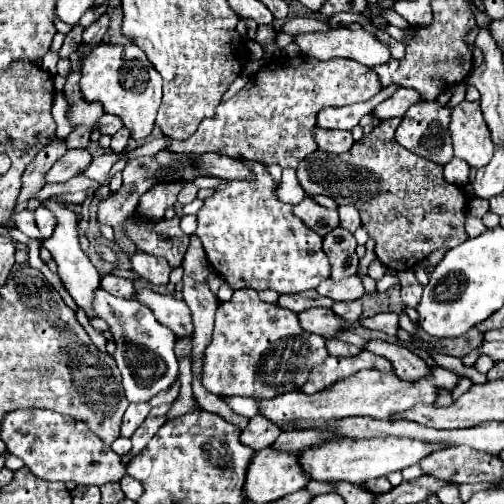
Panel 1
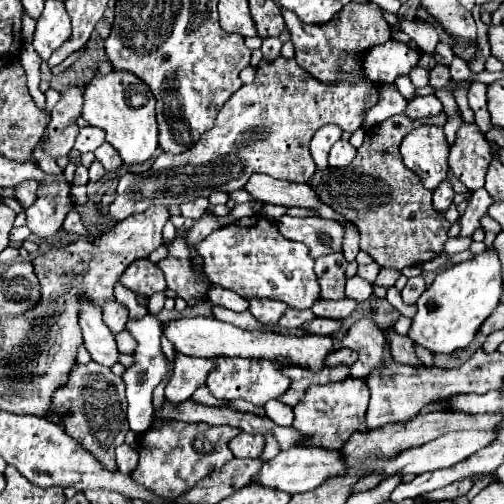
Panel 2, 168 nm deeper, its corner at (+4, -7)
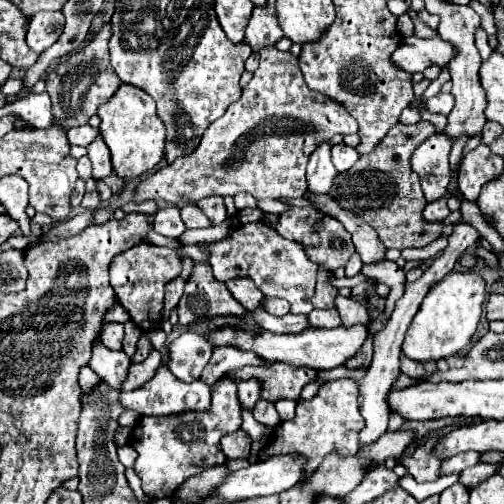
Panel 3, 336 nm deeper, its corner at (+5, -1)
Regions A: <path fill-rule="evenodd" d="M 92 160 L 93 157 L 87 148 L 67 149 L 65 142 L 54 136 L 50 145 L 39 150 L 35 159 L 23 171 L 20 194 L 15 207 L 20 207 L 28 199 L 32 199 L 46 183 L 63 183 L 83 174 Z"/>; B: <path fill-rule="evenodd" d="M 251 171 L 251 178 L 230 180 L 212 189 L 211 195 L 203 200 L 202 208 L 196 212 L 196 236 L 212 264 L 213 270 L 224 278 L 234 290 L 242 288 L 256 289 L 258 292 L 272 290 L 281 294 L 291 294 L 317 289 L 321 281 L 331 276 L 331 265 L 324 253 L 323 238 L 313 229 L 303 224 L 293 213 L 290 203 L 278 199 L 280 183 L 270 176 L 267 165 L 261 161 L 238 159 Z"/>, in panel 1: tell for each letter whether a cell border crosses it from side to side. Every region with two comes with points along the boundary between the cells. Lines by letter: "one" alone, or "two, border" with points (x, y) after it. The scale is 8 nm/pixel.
A: two, border (67, 149), (45, 173), (45, 180), (47, 182)
B: one

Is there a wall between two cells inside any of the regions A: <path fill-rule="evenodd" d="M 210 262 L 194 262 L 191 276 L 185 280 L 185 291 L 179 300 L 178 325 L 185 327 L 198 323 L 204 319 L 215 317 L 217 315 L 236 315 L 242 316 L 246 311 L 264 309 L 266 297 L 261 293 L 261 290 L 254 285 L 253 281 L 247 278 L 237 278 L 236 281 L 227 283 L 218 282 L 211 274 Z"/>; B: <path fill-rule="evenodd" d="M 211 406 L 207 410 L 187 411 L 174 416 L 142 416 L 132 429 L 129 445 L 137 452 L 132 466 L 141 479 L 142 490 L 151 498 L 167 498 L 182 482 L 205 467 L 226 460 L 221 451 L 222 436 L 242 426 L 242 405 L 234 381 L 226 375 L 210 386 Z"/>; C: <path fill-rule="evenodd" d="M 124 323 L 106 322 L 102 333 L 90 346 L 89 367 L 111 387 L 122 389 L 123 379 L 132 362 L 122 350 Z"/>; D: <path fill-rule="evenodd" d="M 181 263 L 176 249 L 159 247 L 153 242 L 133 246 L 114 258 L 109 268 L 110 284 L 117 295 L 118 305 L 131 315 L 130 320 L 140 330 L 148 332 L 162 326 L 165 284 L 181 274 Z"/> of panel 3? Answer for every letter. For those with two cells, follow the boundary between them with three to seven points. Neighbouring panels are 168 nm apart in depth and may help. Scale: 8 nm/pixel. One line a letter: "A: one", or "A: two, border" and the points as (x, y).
A: two, border (225, 283), (224, 285), (228, 291), (245, 311)
B: one
C: two, border (98, 338), (111, 349), (121, 349)
D: one

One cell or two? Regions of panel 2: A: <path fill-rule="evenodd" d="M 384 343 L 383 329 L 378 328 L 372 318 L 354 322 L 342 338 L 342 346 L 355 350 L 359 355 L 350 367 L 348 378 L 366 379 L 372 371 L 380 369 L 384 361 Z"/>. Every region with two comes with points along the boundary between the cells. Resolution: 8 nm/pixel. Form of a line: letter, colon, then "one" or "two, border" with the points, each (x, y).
A: one

